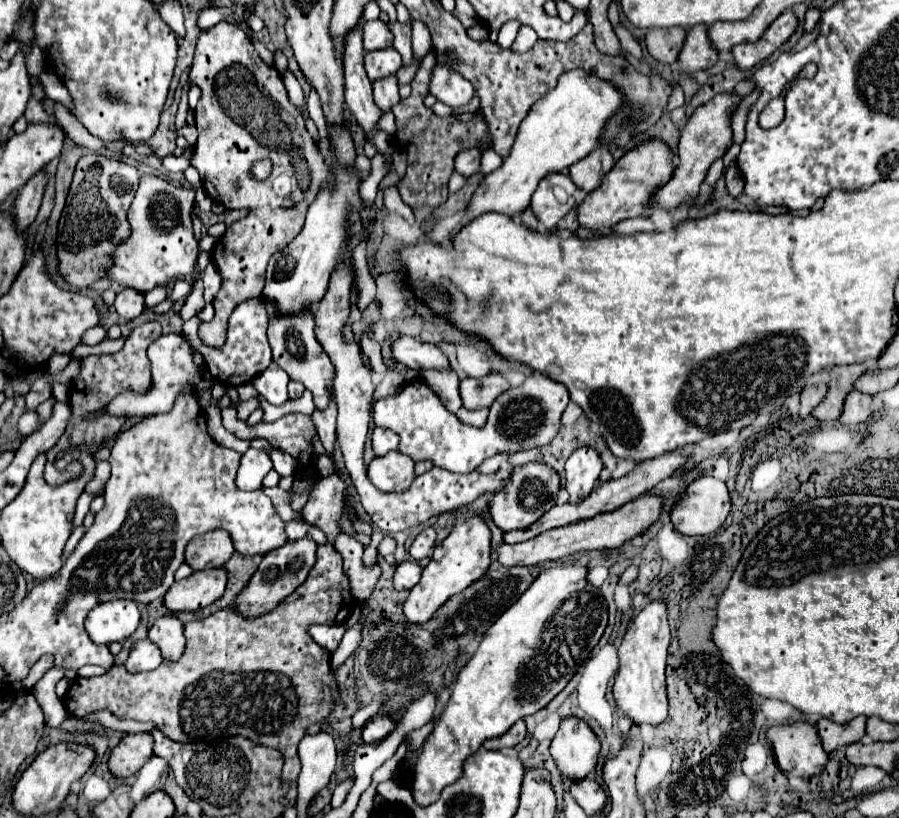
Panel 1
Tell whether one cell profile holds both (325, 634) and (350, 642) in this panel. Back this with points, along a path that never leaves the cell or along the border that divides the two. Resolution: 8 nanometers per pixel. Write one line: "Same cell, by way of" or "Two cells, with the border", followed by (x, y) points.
Two cells, with the border (331, 653), (333, 653), (339, 647), (339, 644), (341, 643), (341, 640), (346, 630)

